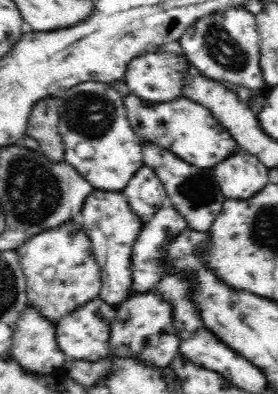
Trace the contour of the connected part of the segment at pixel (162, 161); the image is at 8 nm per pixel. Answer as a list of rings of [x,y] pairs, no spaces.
[[[142,142],[142,152],[144,164],[158,175],[166,189],[169,205],[186,219],[187,228],[198,232],[208,231],[220,214],[223,202],[226,200],[214,176],[214,169],[198,168],[152,143]]]

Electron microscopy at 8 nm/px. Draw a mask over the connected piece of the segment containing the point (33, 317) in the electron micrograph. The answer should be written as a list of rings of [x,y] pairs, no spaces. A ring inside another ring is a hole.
[[[30,306],[19,319],[12,337],[13,359],[28,373],[49,375],[60,371],[68,356],[58,346],[56,325]]]

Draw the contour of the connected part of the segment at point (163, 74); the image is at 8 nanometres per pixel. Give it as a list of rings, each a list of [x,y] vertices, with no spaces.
[[[154,50],[134,58],[125,68],[124,79],[131,94],[150,103],[167,103],[180,97],[184,70],[189,66],[184,54],[179,56],[164,51]]]

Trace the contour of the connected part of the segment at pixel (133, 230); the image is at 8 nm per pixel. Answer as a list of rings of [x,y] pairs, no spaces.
[[[94,189],[92,196],[84,200],[82,212],[79,212],[79,223],[92,243],[97,264],[102,269],[102,292],[99,298],[116,308],[127,300],[131,294],[132,260],[130,252],[132,244],[143,227],[140,217],[132,212],[122,192],[108,192]]]

